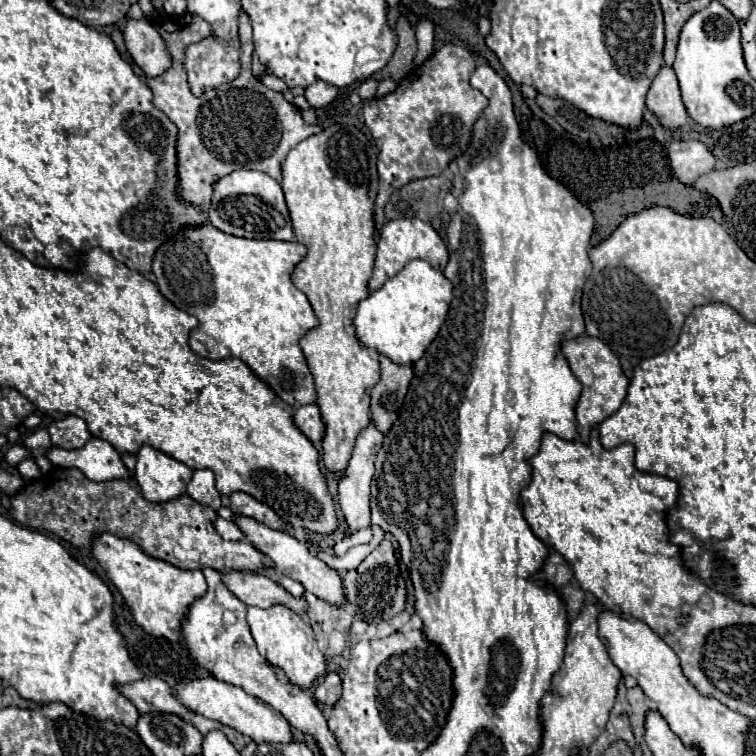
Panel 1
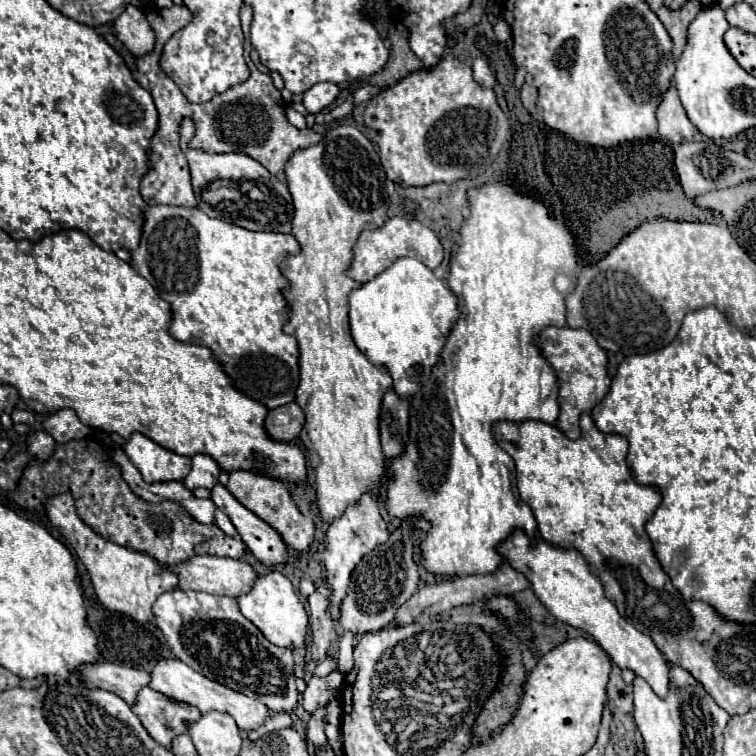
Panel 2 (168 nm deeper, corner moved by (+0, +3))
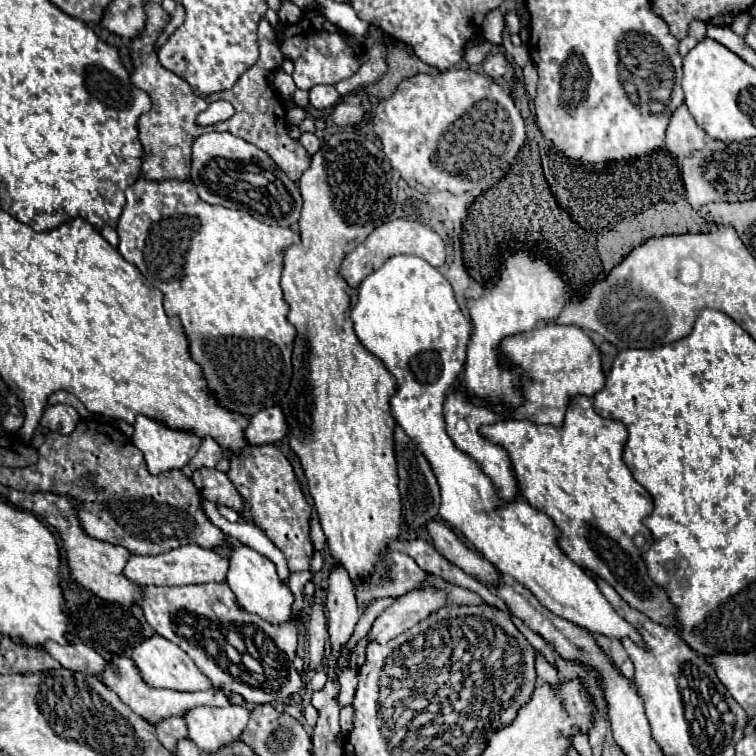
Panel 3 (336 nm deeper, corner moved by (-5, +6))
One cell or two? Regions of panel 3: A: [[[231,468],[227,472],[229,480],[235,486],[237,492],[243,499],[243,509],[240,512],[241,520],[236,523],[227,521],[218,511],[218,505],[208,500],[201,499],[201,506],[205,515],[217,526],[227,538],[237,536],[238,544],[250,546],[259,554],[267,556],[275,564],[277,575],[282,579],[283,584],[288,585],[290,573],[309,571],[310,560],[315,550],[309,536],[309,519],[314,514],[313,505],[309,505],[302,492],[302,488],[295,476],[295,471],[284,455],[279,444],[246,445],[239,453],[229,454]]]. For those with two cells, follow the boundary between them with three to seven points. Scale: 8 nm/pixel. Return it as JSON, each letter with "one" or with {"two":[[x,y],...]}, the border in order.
{"A":{"two":[[241,520],[253,523],[270,539],[283,555],[290,572]]}}

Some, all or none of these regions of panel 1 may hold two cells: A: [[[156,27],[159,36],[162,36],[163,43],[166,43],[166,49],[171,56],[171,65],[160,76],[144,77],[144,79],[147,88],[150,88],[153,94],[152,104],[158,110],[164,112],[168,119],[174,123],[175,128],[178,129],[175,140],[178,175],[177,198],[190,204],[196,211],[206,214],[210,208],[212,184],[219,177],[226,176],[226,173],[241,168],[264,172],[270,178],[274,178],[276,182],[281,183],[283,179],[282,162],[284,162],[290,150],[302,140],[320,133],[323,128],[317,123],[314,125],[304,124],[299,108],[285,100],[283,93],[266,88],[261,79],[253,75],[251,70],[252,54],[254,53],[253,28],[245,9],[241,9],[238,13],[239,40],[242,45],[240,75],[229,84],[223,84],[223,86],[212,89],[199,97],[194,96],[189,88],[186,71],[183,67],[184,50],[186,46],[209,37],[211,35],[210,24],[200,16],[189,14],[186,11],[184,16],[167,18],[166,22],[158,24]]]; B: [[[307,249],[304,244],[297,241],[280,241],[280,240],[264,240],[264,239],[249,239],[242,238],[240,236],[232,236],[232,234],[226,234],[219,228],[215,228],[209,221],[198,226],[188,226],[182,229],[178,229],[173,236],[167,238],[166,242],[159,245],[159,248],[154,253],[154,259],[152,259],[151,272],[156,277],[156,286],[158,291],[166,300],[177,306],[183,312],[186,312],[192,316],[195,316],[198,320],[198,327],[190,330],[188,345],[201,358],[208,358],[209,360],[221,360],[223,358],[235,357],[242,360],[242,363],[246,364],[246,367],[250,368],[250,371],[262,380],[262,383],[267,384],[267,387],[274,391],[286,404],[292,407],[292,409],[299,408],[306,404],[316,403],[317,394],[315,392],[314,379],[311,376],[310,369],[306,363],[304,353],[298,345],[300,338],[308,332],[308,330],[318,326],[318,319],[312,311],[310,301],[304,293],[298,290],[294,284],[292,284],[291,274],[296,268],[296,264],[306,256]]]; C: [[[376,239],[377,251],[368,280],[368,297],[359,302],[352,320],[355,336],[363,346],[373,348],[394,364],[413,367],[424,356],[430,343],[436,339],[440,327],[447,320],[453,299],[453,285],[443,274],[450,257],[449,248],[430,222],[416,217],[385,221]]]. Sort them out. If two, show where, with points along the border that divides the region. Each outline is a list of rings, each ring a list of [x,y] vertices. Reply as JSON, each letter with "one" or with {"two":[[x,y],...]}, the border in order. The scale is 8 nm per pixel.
{"A":"one","B":"one","C":{"two":[[442,272],[435,269],[425,259],[412,259],[382,285],[369,291]]}}

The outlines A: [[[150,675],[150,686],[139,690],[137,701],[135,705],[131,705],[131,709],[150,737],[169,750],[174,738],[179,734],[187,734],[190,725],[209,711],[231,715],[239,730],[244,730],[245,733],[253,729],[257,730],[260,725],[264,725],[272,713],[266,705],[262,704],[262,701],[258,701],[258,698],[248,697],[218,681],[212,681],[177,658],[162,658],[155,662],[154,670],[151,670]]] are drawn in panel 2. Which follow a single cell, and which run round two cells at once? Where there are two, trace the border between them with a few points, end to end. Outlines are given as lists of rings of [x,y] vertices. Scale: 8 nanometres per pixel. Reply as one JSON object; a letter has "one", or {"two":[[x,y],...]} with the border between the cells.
{"A":{"two":[[149,687],[174,700],[191,704],[201,714]]}}

